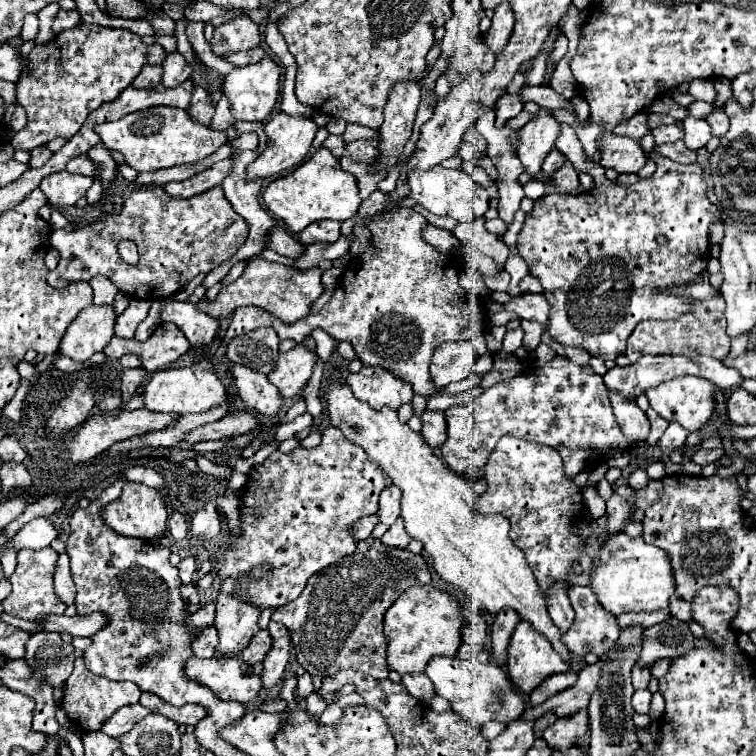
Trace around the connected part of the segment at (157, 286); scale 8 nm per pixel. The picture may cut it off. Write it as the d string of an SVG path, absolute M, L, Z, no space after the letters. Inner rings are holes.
M158 185L140 187L140 189L134 189L130 193L120 215L112 217L112 215L104 213L102 221L96 221L92 225L84 225L80 229L74 229L72 225L68 225L68 227L58 229L50 235L52 245L58 247L58 251L60 251L60 263L54 271L50 271L46 275L46 283L54 289L60 289L60 287L66 287L68 283L74 283L74 281L90 281L96 275L104 275L118 287L118 291L126 293L128 297L146 299L146 301L168 299L170 295L184 289L186 283L190 283L198 273L210 273L222 261L230 259L238 251L238 247L246 241L246 237L248 237L246 229L250 229L250 227L246 225L246 221L242 221L242 217L238 217L238 213L234 213L230 209L228 201L222 197L220 187L214 187L206 193L194 195L190 199L170 197ZM122 239L130 239L136 243L138 255L140 255L138 267L132 267L120 259L118 243Z

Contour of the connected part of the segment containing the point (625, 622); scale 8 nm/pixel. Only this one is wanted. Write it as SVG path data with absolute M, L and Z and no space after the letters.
M668 609L653 611L650 613L622 613L622 617L618 617L618 623L620 623L622 629L628 627L628 625L642 625L644 628L649 628L667 620L670 614L671 613Z

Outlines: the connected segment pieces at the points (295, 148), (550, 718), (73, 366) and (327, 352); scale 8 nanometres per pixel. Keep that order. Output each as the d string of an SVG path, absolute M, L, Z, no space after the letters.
M280 111L280 113L274 113L266 121L264 131L266 131L268 139L272 141L272 145L266 147L262 157L258 157L254 163L248 165L248 169L246 169L246 179L248 181L252 181L252 179L268 179L268 177L276 177L278 173L286 173L286 171L296 169L304 161L308 149L312 147L312 141L314 141L314 135L318 131L318 125L312 119L290 117L290 115Z
M546 713L544 717L540 717L540 719L534 723L534 733L536 733L534 737L542 738L544 730L547 727L550 727L554 721L556 721L556 719L554 719L554 715L552 715L552 713Z
M64 356L56 358L53 361L53 365L59 370L64 372L74 372L79 370L90 371L91 368L92 369L94 368L94 366L91 366L85 369L83 362L75 362L72 361L72 359L70 359L69 357L64 357Z
M320 329L314 331L312 339L316 341L316 353L318 353L318 357L322 359L322 363L328 363L330 355L332 355L332 351L334 351L334 347L336 347L336 343L334 343L326 333L322 333Z

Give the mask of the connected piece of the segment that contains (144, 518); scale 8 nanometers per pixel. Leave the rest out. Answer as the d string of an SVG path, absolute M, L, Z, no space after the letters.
M126 483L120 497L112 501L110 505L106 505L106 511L102 511L102 517L106 525L110 525L116 533L126 535L126 537L138 537L144 541L162 537L166 533L166 521L168 521L162 493L158 489L144 489L144 485L140 483Z

